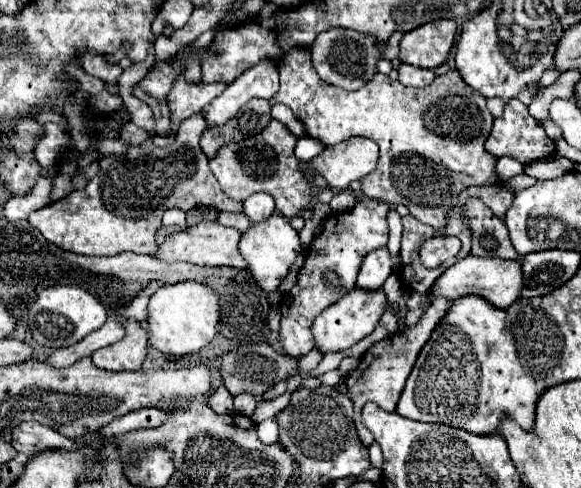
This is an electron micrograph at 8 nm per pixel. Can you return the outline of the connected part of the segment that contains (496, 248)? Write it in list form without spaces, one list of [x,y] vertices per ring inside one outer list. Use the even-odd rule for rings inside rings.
[[[469,199],[465,209],[467,223],[473,231],[473,249],[471,255],[477,257],[499,257],[499,259],[517,259],[519,253],[513,249],[503,219],[493,217],[489,207],[479,199]]]

